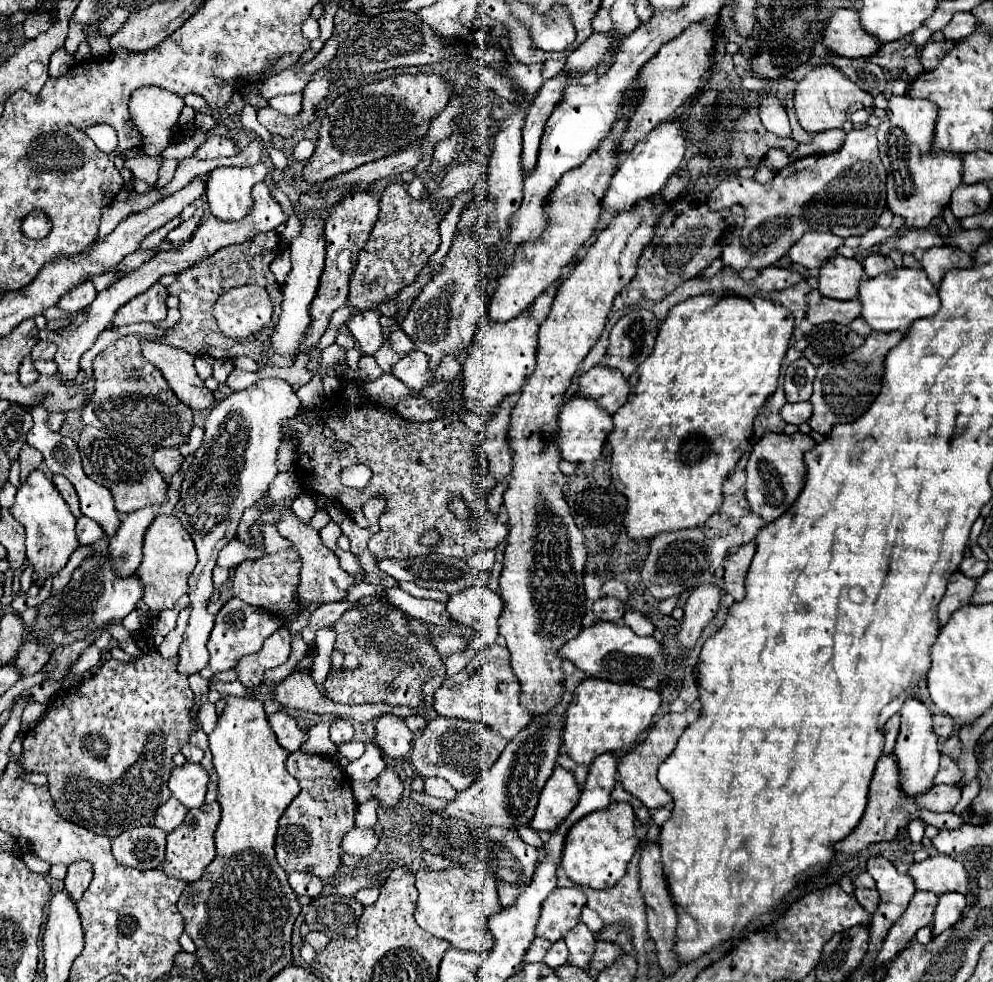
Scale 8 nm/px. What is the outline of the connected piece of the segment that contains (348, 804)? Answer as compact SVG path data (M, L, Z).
M296 751L288 757L286 767L288 773L298 779L302 791L280 817L276 835L276 859L286 873L304 871L320 879L334 877L340 867L342 837L354 827L354 813L358 807L350 787L352 781L346 771L326 755Z

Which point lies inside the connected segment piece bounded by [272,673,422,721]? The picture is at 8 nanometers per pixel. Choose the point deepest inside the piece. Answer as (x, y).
(298, 691)

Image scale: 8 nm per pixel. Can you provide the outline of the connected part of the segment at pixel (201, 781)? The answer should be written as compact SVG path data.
M184 763L182 767L174 767L168 787L182 805L194 809L204 805L208 783L210 775L200 763Z

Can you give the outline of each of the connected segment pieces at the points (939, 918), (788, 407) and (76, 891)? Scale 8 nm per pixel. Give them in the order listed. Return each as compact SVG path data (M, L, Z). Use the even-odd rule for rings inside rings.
M944 893L940 897L940 903L934 913L932 935L936 937L936 935L940 935L940 931L954 927L954 923L958 923L958 919L962 919L966 905L968 905L968 901L962 893Z
M786 403L782 407L780 415L786 423L802 425L802 423L808 423L808 419L812 415L812 405L810 403Z
M78 861L68 867L64 887L72 895L72 899L78 901L82 893L88 889L90 881L92 881L92 865L88 861Z

